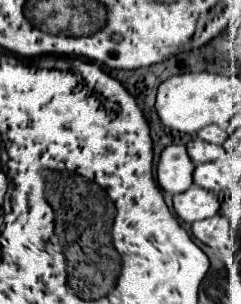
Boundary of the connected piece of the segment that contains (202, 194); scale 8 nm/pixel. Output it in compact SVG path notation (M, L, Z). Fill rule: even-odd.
M190 186L184 194L174 196L174 212L188 224L210 218L218 214L218 210L220 210L218 196L198 186Z

